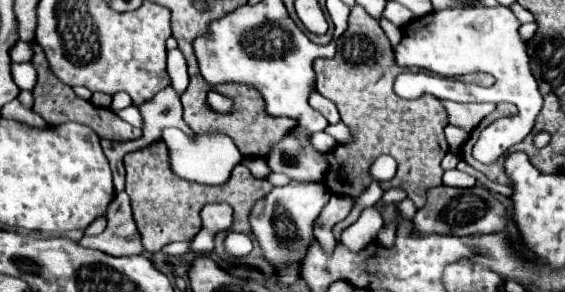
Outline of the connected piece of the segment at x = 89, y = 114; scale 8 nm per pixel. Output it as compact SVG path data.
M30 43L32 45L32 65L38 73L38 81L36 81L36 87L32 89L34 93L34 111L46 119L46 123L50 125L58 125L58 123L66 123L66 121L76 121L76 123L82 123L82 125L88 125L92 127L102 139L116 139L116 141L130 141L130 139L138 139L142 135L140 129L124 123L122 119L118 119L110 109L100 109L100 107L94 107L90 101L84 101L80 99L70 85L64 85L60 79L56 79L52 73L50 73L50 67L48 67L48 61L44 57L44 51L42 47L38 47L38 43Z

